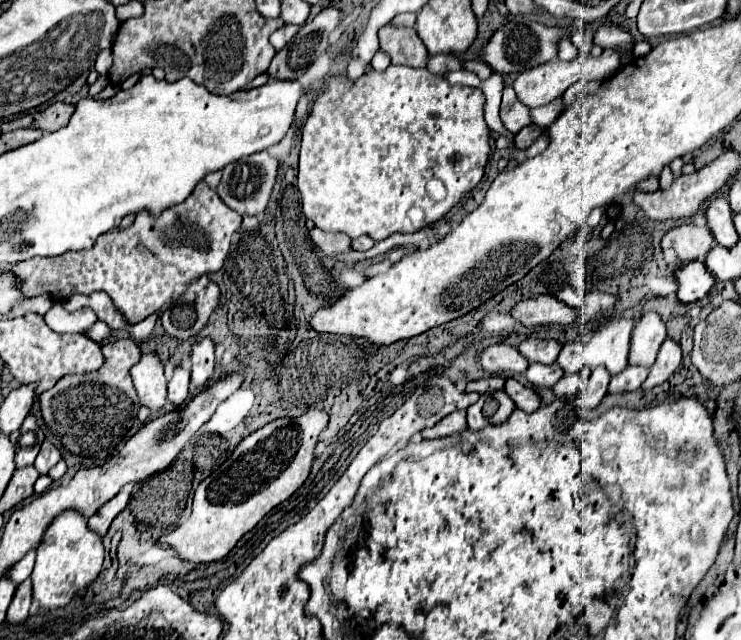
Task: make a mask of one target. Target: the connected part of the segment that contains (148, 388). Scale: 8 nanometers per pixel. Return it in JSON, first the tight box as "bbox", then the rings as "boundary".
{"bbox":[129,353,167,411],"boundary":[[[143,353],[139,363],[135,363],[129,373],[141,405],[151,411],[159,411],[167,401],[167,379],[163,375],[161,359],[155,353]]]}

